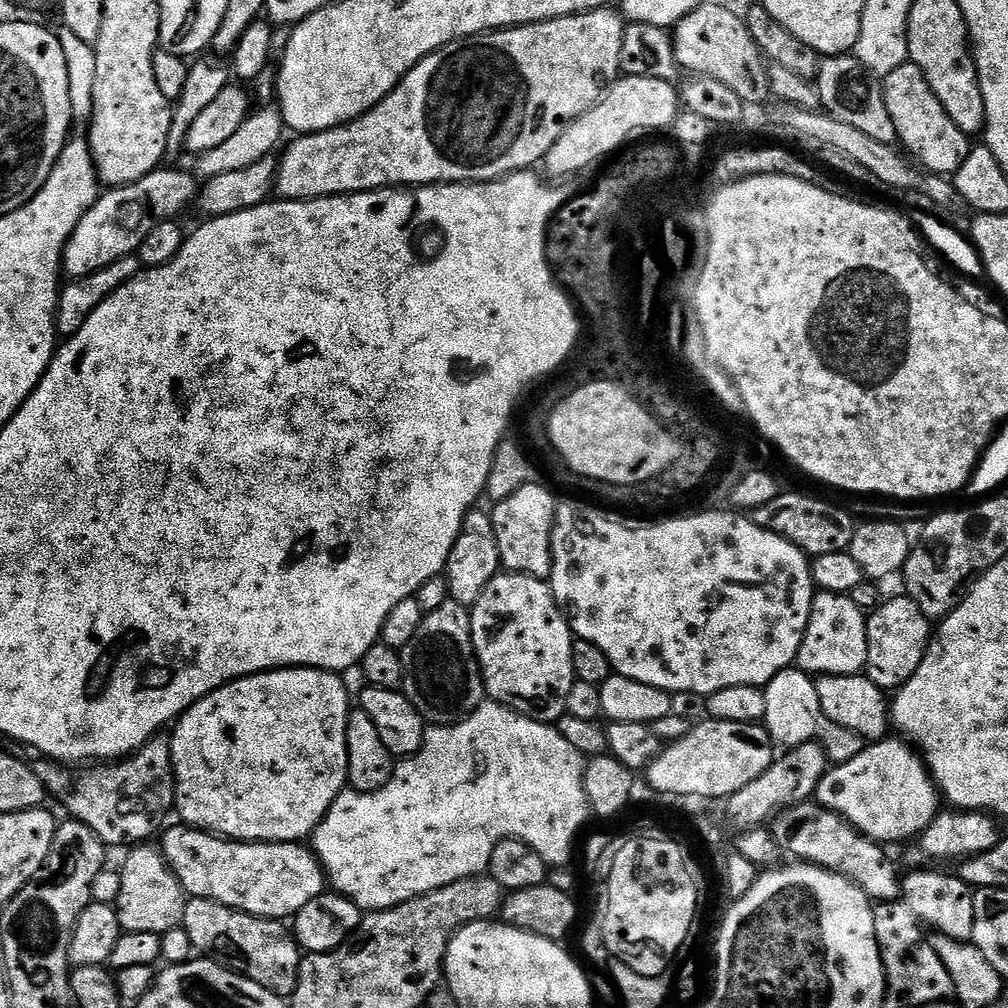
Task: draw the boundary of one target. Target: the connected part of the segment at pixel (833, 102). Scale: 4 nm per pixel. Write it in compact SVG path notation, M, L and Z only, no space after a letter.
M855 54L823 57L814 83L820 95L820 108L828 115L838 118L838 122L847 122L849 126L862 130L862 134L870 134L870 138L878 138L878 142L890 145L897 143L893 119L886 108L881 81L873 76L866 66L862 66Z

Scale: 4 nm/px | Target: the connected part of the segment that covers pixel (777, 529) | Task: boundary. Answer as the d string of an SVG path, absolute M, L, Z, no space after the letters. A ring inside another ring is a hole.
M781 491L774 502L766 502L766 506L755 509L750 519L762 530L770 530L790 542L794 542L809 558L822 554L846 552L852 541L854 520L851 520L836 504L827 504L816 496L807 496L804 492Z

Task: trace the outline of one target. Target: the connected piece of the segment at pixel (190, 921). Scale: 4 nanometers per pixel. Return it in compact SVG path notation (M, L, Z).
M192 898L184 905L182 926L201 957L258 982L258 986L276 996L291 997L296 988L296 975L300 973L302 949L287 923L236 912L213 900Z

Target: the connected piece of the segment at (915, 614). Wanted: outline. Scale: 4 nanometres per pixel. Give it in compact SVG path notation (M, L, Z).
M899 594L893 600L885 599L880 607L871 609L868 616L868 666L866 675L885 690L898 690L910 678L914 670L922 666L922 658L928 649L928 642L934 635L933 625L926 614L906 594Z

